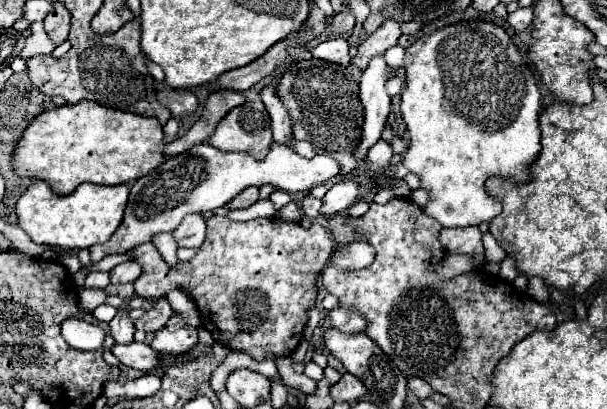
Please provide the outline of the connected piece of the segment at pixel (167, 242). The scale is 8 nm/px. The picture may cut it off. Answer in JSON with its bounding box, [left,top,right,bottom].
[152,232,178,266]

